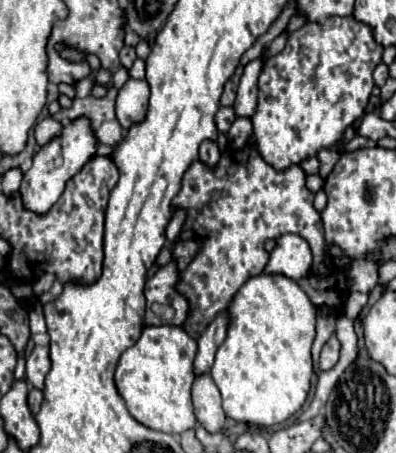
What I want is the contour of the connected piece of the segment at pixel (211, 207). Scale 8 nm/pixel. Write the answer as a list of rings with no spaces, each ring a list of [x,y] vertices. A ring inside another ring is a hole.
[[[254,142],[244,148],[228,146],[216,166],[194,160],[184,172],[182,190],[174,198],[174,210],[186,210],[182,230],[194,232],[200,250],[196,258],[180,272],[178,292],[186,296],[190,314],[182,328],[198,338],[206,326],[228,308],[238,288],[252,276],[262,274],[268,264],[264,242],[278,236],[296,232],[310,242],[314,252],[314,272],[326,274],[330,270],[328,256],[324,254],[324,232],[320,214],[314,208],[314,194],[306,188],[306,174],[300,166],[290,166],[282,172],[266,164]]]

